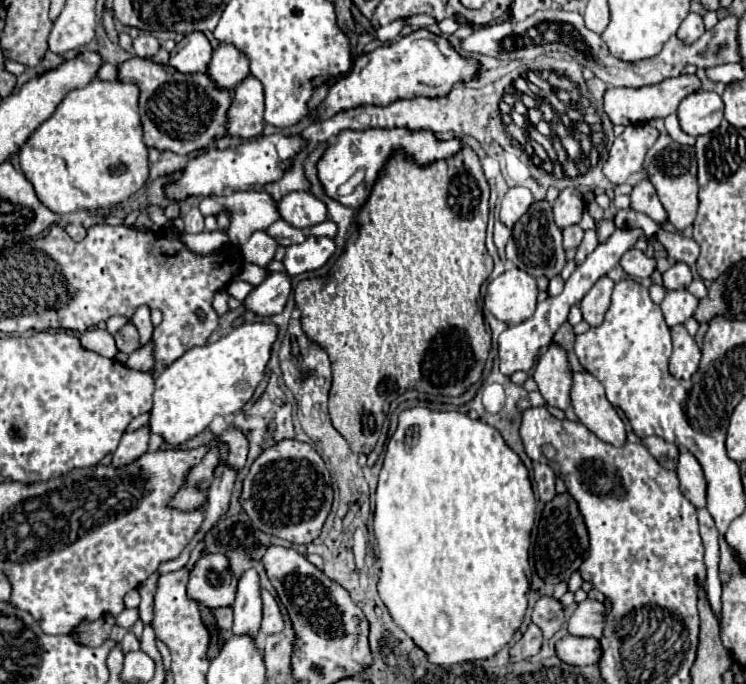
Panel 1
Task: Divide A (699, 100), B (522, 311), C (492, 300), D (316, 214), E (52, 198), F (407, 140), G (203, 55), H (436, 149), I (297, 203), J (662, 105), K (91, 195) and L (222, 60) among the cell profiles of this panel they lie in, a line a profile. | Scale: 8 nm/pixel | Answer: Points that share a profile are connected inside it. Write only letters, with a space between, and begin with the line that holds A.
A
B C
D I
E K
F H
G
J
L

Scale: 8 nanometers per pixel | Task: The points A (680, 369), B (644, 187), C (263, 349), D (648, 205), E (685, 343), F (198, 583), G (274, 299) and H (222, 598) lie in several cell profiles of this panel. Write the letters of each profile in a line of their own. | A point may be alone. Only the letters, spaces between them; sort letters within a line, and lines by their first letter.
A E
B D
C
F H
G

